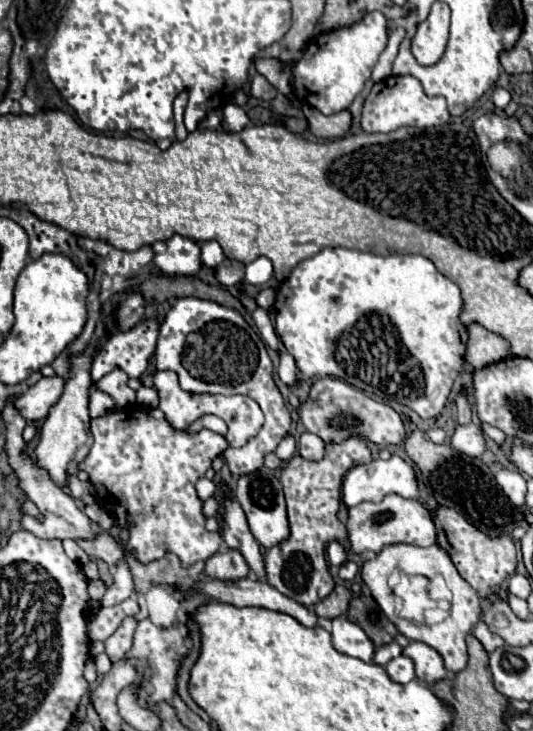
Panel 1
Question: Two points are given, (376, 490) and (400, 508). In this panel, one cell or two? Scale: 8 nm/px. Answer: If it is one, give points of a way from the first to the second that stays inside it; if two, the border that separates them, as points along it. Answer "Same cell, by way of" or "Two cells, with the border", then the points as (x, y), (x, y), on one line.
Two cells, with the border (349, 508), (356, 507), (357, 505), (360, 505), (364, 502), (380, 503), (386, 496), (392, 494), (409, 499), (417, 498)

